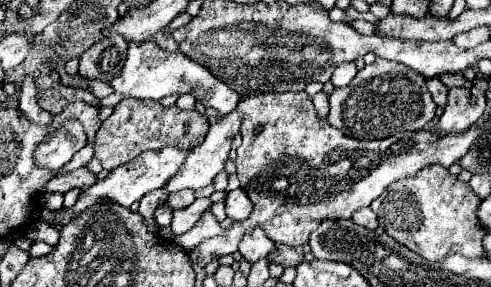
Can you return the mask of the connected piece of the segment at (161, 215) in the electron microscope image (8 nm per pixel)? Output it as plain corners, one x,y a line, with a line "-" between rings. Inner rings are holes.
161,205
157,211
155,211
155,221
161,229
169,227
171,225
171,217
173,217
173,209
167,207
167,205

